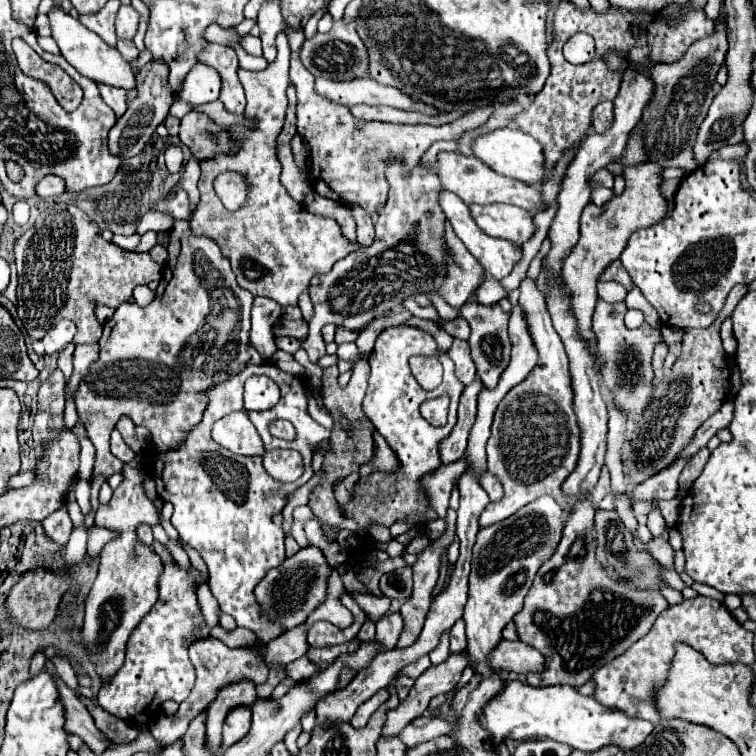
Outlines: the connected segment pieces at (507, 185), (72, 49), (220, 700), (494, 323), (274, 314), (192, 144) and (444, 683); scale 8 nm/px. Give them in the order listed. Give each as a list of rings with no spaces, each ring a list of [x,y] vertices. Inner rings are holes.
[[[442,151],[442,153],[438,153],[436,173],[438,173],[438,179],[442,183],[442,189],[456,193],[466,205],[470,205],[470,203],[480,203],[480,205],[486,205],[486,203],[510,203],[510,205],[518,205],[518,207],[528,209],[528,211],[544,209],[542,203],[540,203],[540,191],[536,187],[526,185],[526,183],[522,183],[518,179],[498,175],[496,171],[486,167],[476,157],[466,157],[466,155],[456,153],[456,151]]]
[[[54,5],[48,13],[46,13],[48,21],[50,21],[50,31],[52,31],[52,39],[56,41],[56,45],[60,47],[60,53],[66,61],[72,63],[72,67],[76,67],[82,75],[106,83],[106,85],[114,85],[114,87],[122,87],[122,89],[134,89],[136,87],[136,79],[134,73],[128,65],[128,61],[122,59],[122,55],[114,49],[108,47],[98,35],[94,35],[94,31],[90,31],[88,27],[84,27],[76,17],[72,17],[70,13],[66,13],[62,7]]]
[[[248,679],[234,681],[218,693],[214,703],[208,707],[206,719],[206,735],[210,747],[218,747],[222,743],[222,723],[226,719],[226,713],[236,705],[252,705],[256,699],[256,685]]]
[[[466,301],[462,307],[462,317],[470,323],[470,351],[472,361],[476,363],[476,375],[482,379],[486,387],[494,387],[498,383],[498,375],[506,369],[508,363],[508,319],[510,315],[502,311],[498,305],[480,305],[478,301]]]
[[[254,297],[250,343],[266,359],[272,359],[272,355],[276,353],[274,325],[280,319],[282,319],[282,307],[274,299],[270,299],[270,297]]]
[[[190,111],[180,123],[180,141],[190,147],[192,155],[200,161],[218,151],[234,151],[228,141],[226,129],[218,127],[208,115]]]
[[[450,655],[444,663],[428,667],[428,671],[416,679],[414,687],[410,689],[410,695],[404,701],[400,701],[400,705],[394,711],[388,711],[388,721],[382,735],[398,735],[398,731],[402,731],[406,723],[410,723],[426,711],[428,701],[432,697],[456,689],[466,665],[466,659],[462,659],[460,655]]]

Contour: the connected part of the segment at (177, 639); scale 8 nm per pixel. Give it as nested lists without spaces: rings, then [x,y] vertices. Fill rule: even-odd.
[[[166,565],[160,575],[160,597],[150,613],[140,621],[128,639],[128,655],[124,665],[110,677],[108,683],[102,683],[98,703],[108,713],[128,721],[140,717],[154,717],[160,703],[172,699],[182,703],[194,687],[194,667],[188,659],[188,645],[194,639],[208,637],[208,627],[198,609],[196,601],[198,573],[182,571],[178,565]],[[200,627],[200,633],[194,637],[192,629]]]

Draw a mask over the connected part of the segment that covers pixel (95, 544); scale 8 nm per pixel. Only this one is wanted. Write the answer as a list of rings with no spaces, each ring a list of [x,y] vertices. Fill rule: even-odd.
[[[96,525],[88,527],[86,533],[88,533],[88,553],[92,553],[92,555],[100,555],[102,547],[116,537],[116,533],[96,527]]]

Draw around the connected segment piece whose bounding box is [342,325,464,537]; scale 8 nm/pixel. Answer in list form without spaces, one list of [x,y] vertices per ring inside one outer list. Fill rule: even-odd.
[[[400,325],[400,327],[390,327],[390,329],[382,331],[376,339],[376,347],[370,353],[368,361],[370,361],[372,371],[370,371],[370,377],[368,377],[368,391],[366,391],[366,397],[364,397],[364,413],[372,421],[376,431],[386,439],[390,449],[396,453],[402,469],[396,471],[396,473],[372,473],[372,475],[362,477],[358,481],[354,499],[342,511],[344,511],[346,517],[354,517],[358,521],[358,525],[362,529],[358,535],[362,535],[362,537],[366,537],[368,525],[374,523],[374,521],[390,527],[394,521],[406,519],[412,513],[420,513],[420,511],[428,513],[428,517],[424,521],[436,519],[436,513],[430,511],[430,507],[424,499],[424,491],[420,487],[420,477],[434,471],[436,467],[440,467],[438,443],[440,443],[440,439],[450,435],[450,431],[456,423],[458,399],[464,391],[464,385],[458,381],[458,377],[454,373],[454,363],[448,357],[448,353],[438,351],[434,337],[430,333],[418,329],[418,327]],[[412,355],[438,357],[440,359],[440,363],[444,365],[444,381],[438,389],[424,391],[420,387],[416,377],[410,373],[409,359]],[[444,393],[452,399],[450,413],[448,413],[448,423],[444,427],[434,427],[420,415],[420,405],[426,399],[434,399],[434,397],[444,395]],[[380,491],[384,495],[384,511],[382,509],[378,511],[380,503],[374,499],[374,495],[380,493]]]

